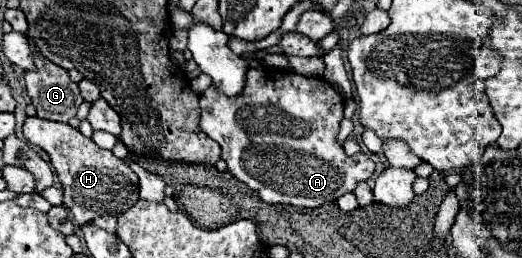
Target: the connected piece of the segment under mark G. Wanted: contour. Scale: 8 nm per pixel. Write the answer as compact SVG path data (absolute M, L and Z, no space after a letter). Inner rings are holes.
M30 40L30 50L34 52L34 66L36 68L24 72L24 82L26 82L26 94L30 96L32 106L36 108L36 116L46 118L46 120L54 120L54 122L72 120L76 116L76 110L84 102L80 92L78 92L78 84L70 80L70 76L64 68L58 68L58 64L44 60L44 56L38 52L34 40Z

